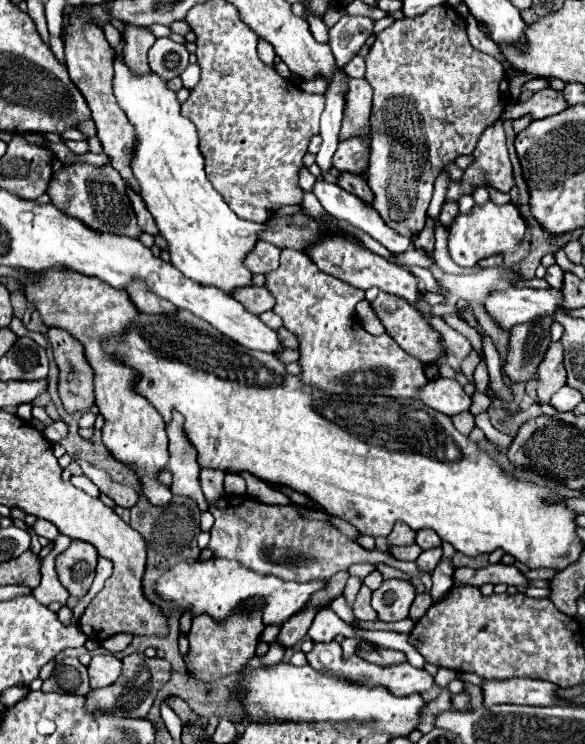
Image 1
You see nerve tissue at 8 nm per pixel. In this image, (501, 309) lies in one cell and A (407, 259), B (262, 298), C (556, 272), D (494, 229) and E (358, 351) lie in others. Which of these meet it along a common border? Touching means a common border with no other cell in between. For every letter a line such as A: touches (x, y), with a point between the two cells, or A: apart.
A: apart
B: apart
C: touches (555, 288)
D: apart
E: apart

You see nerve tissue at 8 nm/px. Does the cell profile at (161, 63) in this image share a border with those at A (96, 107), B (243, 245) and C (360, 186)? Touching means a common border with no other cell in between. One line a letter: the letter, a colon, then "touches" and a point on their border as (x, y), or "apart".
A: apart
B: touches (159, 75)
C: apart

